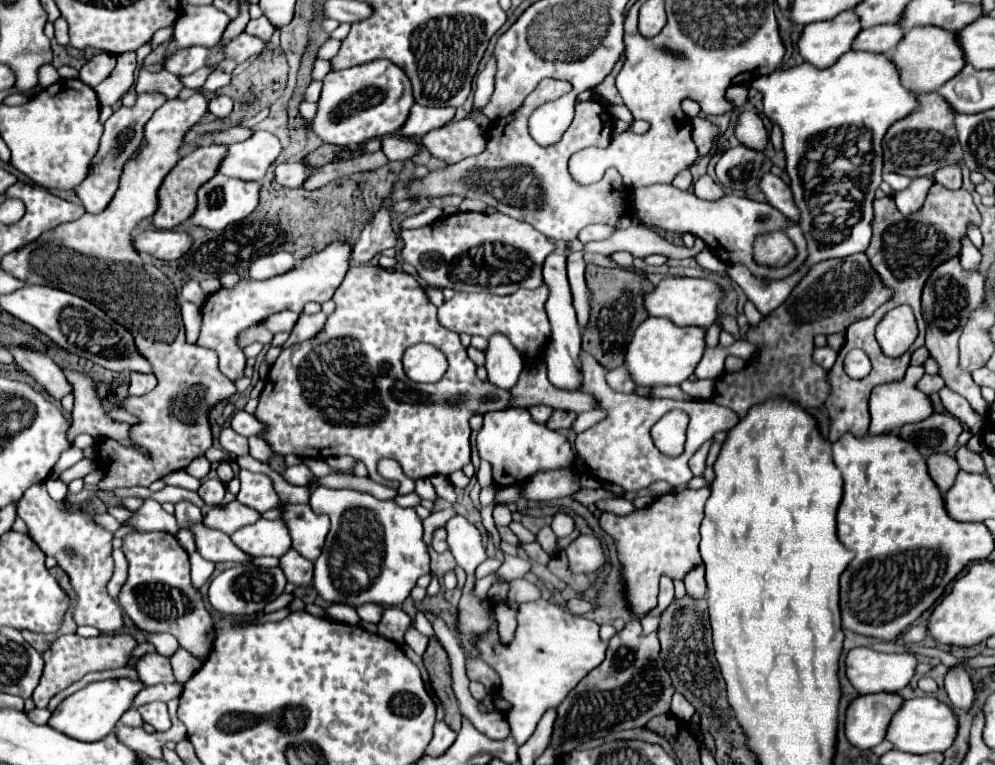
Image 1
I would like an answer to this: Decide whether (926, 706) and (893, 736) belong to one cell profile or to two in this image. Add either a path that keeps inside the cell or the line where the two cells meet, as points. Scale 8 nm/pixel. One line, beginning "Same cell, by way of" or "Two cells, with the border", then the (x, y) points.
Same cell, by way of (907, 714)

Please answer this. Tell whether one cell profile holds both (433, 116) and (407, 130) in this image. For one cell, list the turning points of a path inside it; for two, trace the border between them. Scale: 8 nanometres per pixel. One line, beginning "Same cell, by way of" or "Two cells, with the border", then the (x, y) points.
Same cell, by way of (420, 129)

